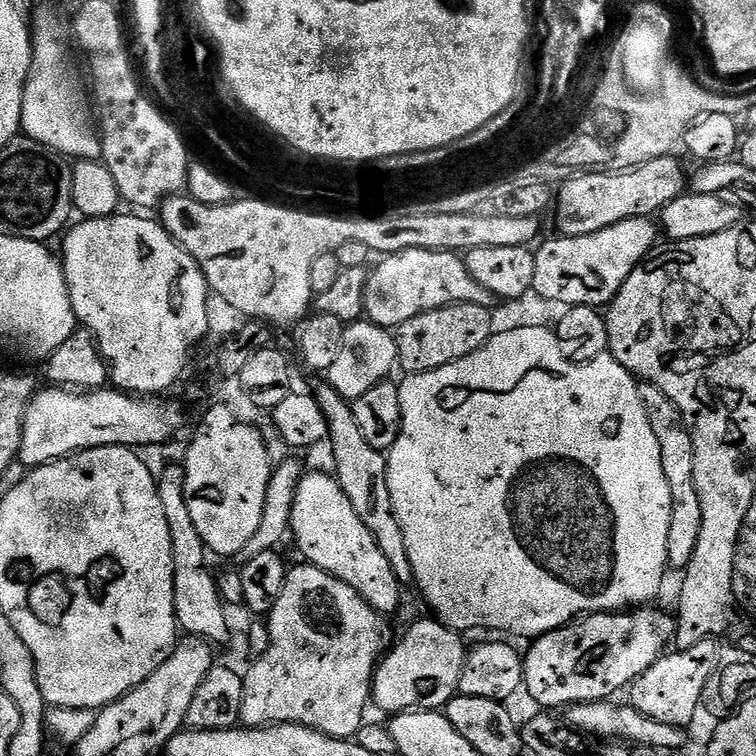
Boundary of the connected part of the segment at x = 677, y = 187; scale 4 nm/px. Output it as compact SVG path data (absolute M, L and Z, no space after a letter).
M669 154L654 158L628 172L570 176L559 185L554 200L557 233L560 236L585 236L630 218L655 217L667 204L674 202L674 198L683 196L686 191L684 168L674 157Z

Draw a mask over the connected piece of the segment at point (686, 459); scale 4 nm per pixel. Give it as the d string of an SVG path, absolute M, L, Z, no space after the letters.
M644 382L640 384L640 397L642 406L646 406L646 418L650 422L650 427L654 429L654 434L658 437L658 447L662 453L662 471L666 474L666 483L670 485L670 534L666 534L666 558L668 568L683 570L688 567L690 558L694 554L694 546L698 546L698 534L702 530L702 506L698 502L698 490L694 486L694 442L692 441L692 431L686 426L678 406L658 390L658 386Z

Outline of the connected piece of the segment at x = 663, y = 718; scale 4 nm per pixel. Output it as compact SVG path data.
M712 638L697 640L681 648L684 648L681 652L669 651L661 656L654 666L650 666L650 670L643 672L630 685L630 704L646 714L646 718L654 718L654 722L666 722L666 726L687 729L696 711L701 711L704 691L716 675L720 663L720 650L717 641Z

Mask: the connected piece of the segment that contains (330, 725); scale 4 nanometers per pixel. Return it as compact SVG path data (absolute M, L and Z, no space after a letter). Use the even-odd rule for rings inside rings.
M300 562L297 568L295 566L289 567L288 577L282 586L282 594L278 594L278 602L274 602L272 611L266 617L268 640L266 639L264 653L251 661L253 664L249 672L245 671L243 673L244 701L242 702L240 724L245 728L266 728L278 724L301 724L304 728L313 728L315 732L333 736L335 740L352 740L356 731L366 722L364 711L370 708L372 677L386 648L386 643L384 644L384 628L380 625L380 620L382 620L381 613L373 610L354 589L346 586L346 582L318 570L313 564L307 562Z

